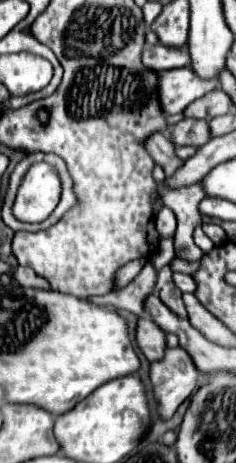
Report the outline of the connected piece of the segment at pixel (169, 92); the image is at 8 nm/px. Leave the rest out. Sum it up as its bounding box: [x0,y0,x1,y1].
[159,67,217,113]

